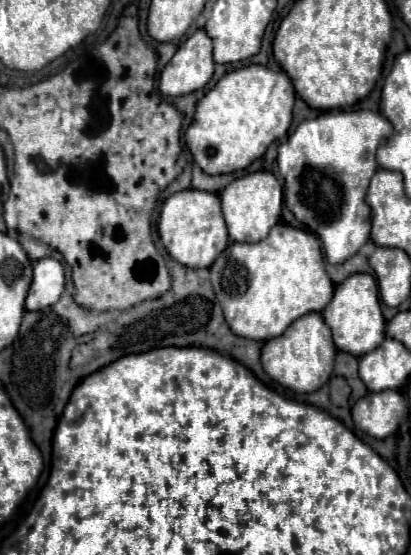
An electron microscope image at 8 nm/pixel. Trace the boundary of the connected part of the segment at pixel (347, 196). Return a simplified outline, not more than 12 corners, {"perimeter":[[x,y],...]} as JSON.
{"perimeter":[[326,111],[278,147],[284,201],[330,263],[370,235],[364,201],[392,135]]}

